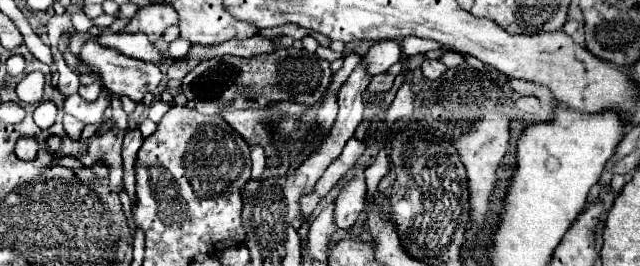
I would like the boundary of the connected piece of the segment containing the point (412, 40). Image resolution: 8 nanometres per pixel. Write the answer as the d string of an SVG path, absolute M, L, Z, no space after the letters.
M405 37L401 41L403 53L405 55L415 55L415 53L425 53L425 51L433 51L433 49L441 49L445 47L447 51L453 51L453 47L449 45L441 45L437 41L429 41L429 39L421 39L421 37Z

